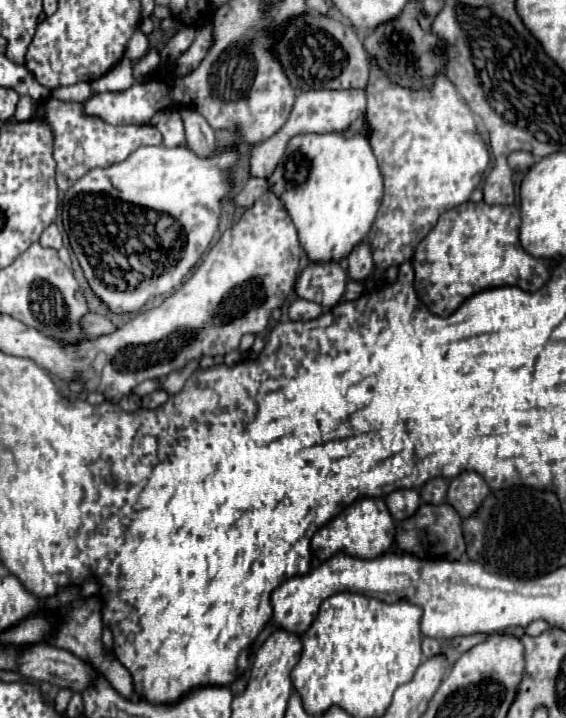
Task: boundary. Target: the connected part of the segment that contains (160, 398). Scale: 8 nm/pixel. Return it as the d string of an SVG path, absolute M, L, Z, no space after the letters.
M164 390L155 391L149 396L142 398L141 407L147 409L159 407L168 400L168 397L168 394Z

